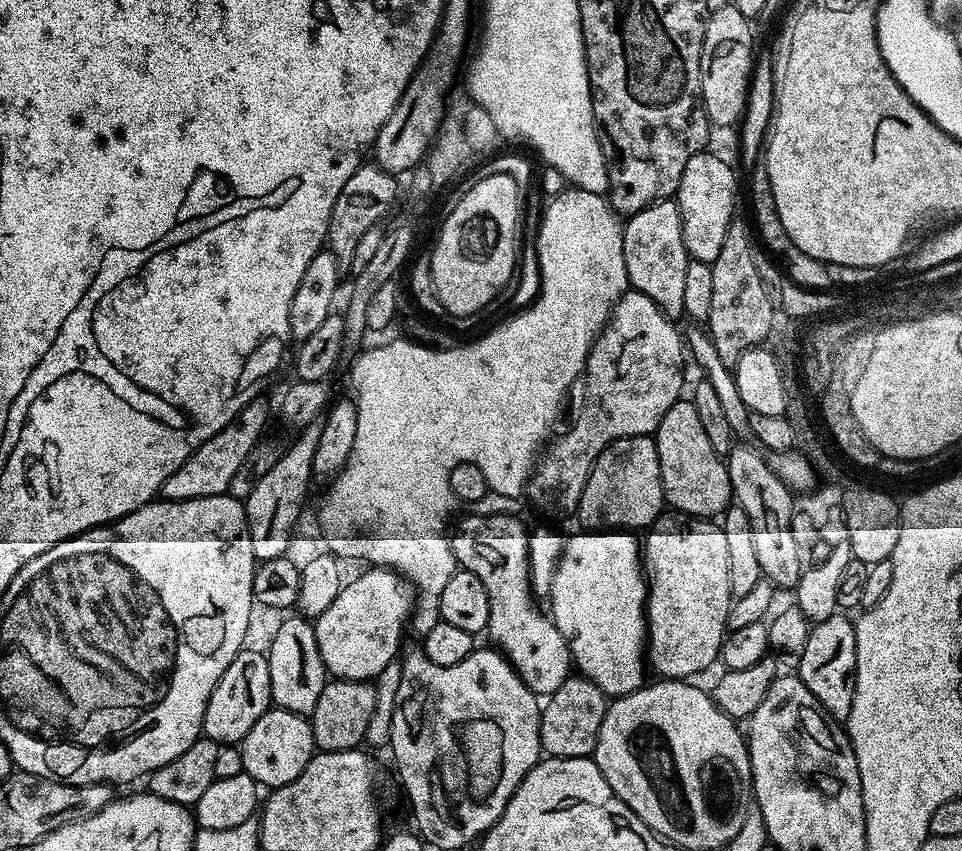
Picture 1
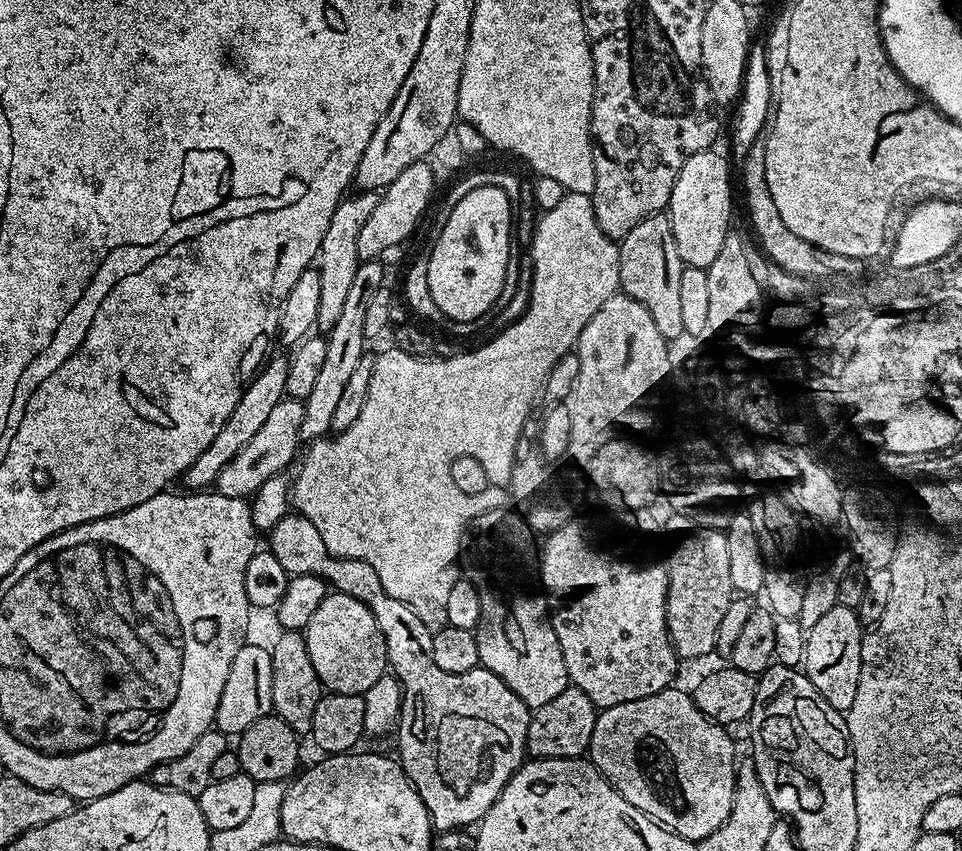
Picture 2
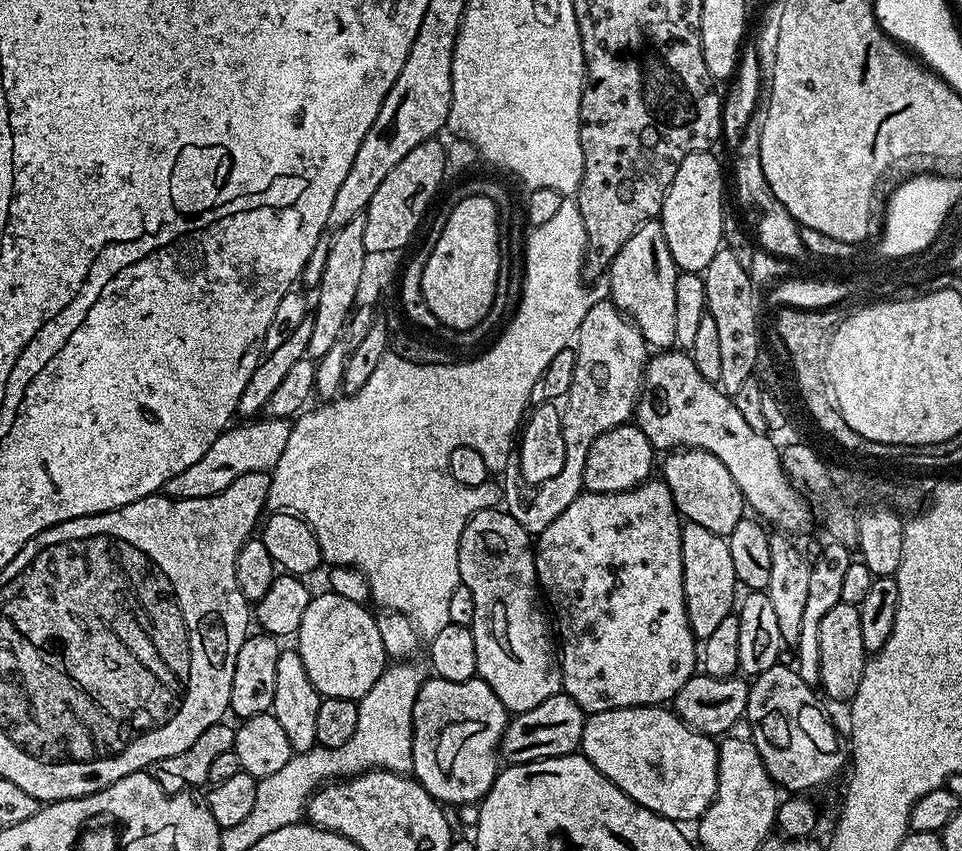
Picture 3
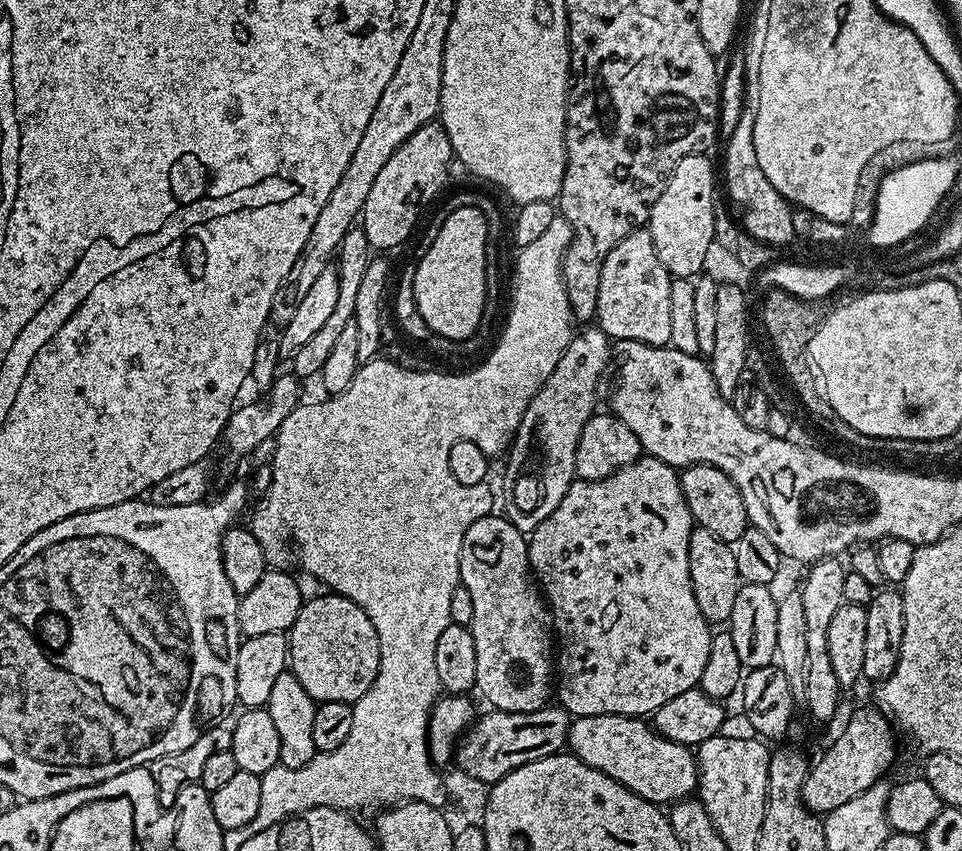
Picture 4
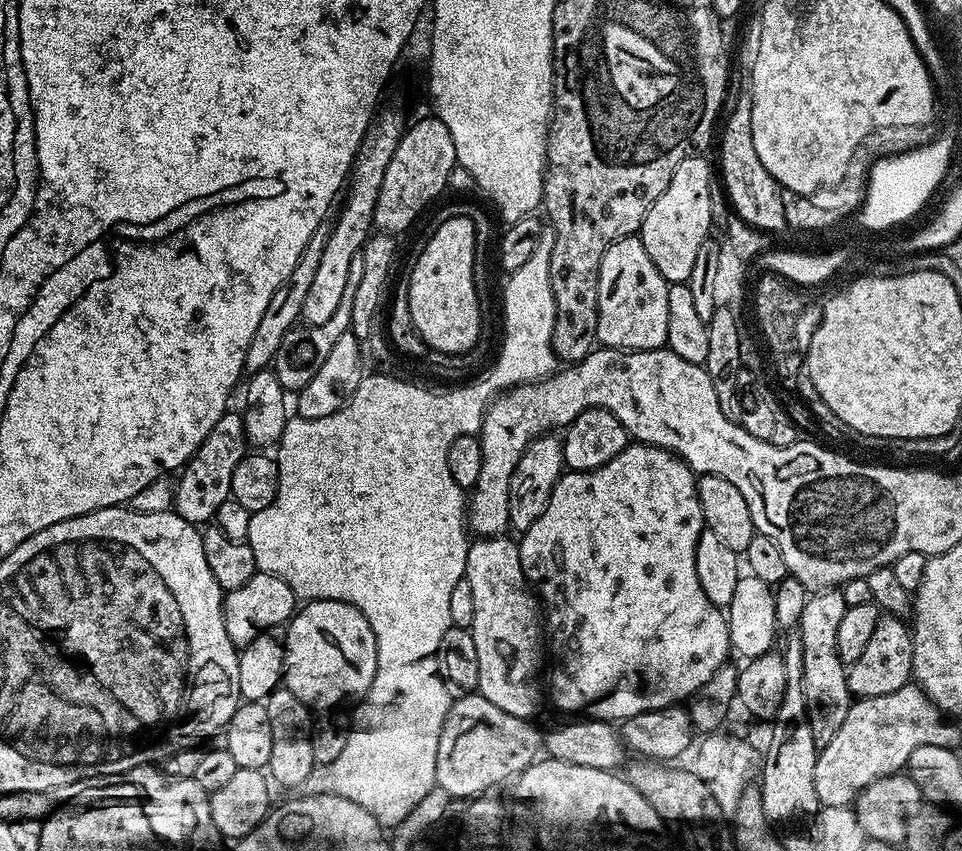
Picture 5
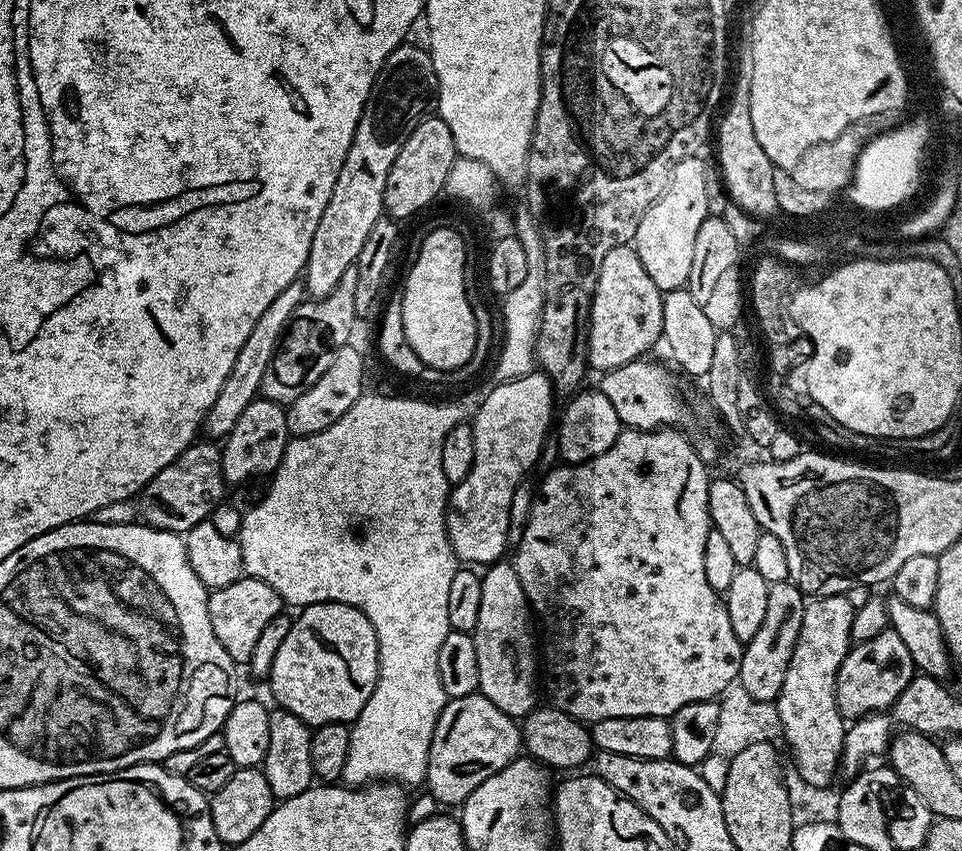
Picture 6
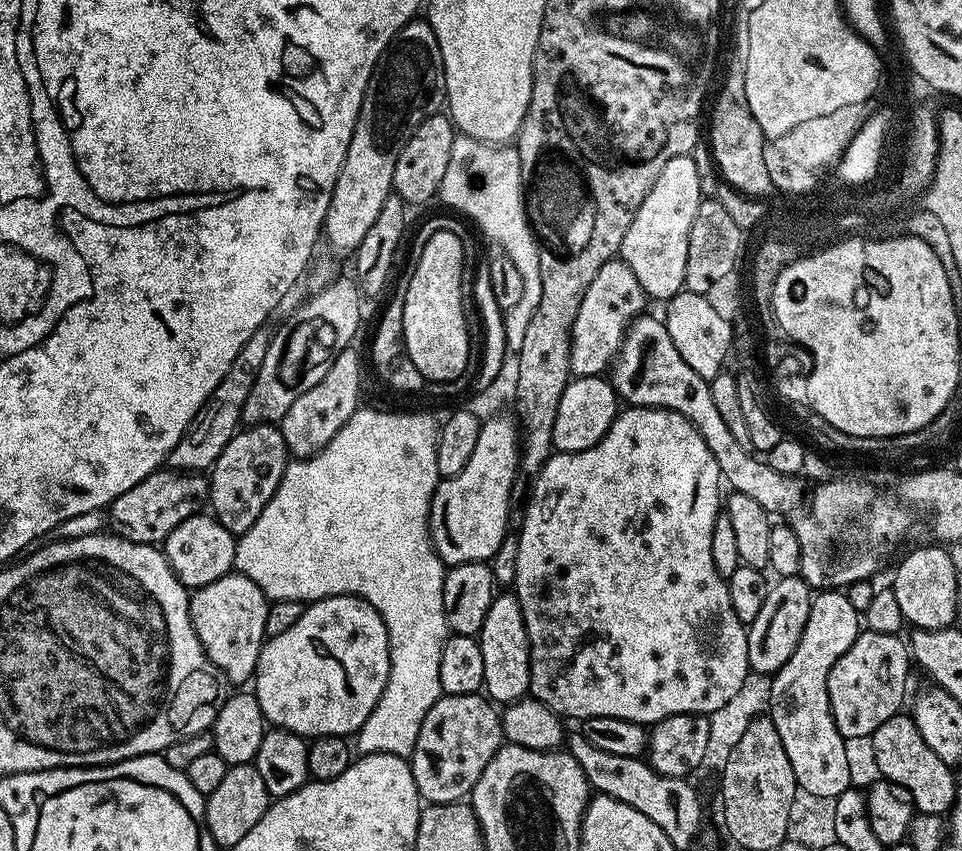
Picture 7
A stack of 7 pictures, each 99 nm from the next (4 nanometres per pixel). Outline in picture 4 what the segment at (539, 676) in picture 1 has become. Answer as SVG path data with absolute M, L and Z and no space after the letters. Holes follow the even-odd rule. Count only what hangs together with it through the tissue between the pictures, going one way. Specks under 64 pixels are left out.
M489 514L478 518L466 538L462 538L460 582L470 590L474 602L471 622L474 650L478 650L476 688L498 712L533 712L549 703L548 692L554 688L554 629L550 609L534 579L528 562L528 540L509 522L507 515Z

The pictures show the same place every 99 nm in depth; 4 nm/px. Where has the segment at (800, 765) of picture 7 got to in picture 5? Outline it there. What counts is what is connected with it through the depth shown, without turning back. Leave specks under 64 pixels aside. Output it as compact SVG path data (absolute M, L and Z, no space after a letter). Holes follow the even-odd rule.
M828 590L823 594L813 595L802 614L802 622L796 632L794 644L802 652L798 691L813 757L825 752L833 742L833 737L845 721L850 705L844 681L846 661L840 642L842 622L846 620L848 609L843 591Z

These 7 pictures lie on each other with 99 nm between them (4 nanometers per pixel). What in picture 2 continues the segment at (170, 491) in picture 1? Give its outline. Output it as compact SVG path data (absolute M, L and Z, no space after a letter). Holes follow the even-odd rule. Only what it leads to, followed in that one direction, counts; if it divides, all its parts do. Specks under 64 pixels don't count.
M274 356L248 381L248 385L244 387L242 398L238 398L238 406L234 406L234 411L231 412L230 418L226 418L222 430L218 430L218 435L215 436L214 442L210 442L210 446L206 446L206 450L202 450L202 454L198 454L196 461L186 469L182 477L182 483L188 487L185 489L211 489L215 485L222 468L265 425L266 418L272 413L274 406L278 405L280 400L285 399L286 374L288 373L289 361L287 359L283 360L280 356Z

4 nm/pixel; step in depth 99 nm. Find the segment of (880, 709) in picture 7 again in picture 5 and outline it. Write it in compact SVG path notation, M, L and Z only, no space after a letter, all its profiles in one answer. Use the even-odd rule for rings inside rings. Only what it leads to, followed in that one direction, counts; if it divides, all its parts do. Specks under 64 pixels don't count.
M885 618L880 621L878 630L874 630L874 638L852 660L847 661L844 669L846 694L849 701L867 701L873 697L886 697L897 693L902 686L913 683L918 672L918 652L912 649L913 637L898 622Z

